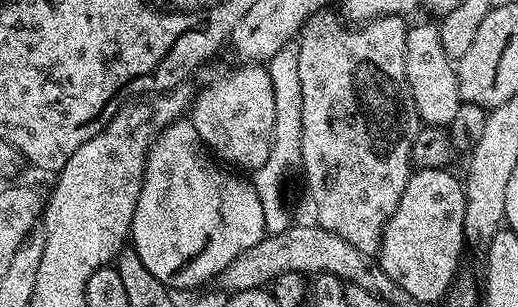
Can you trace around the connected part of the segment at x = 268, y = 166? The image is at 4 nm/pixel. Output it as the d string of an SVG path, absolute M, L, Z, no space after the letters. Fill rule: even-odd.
M285 44L268 62L272 78L272 94L276 94L276 122L272 150L268 150L268 162L252 173L252 183L264 206L264 226L269 234L280 234L292 226L290 212L282 201L282 179L302 162L302 95L300 94L300 58L298 45Z

